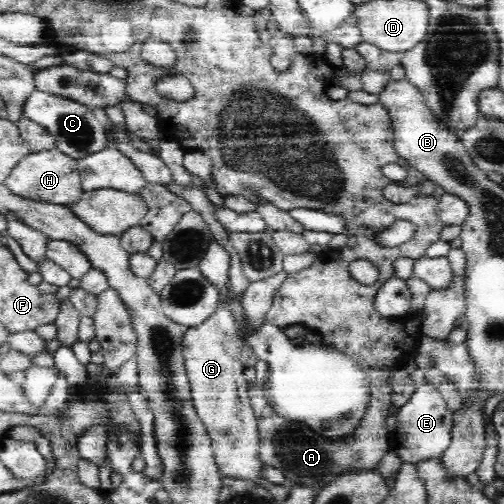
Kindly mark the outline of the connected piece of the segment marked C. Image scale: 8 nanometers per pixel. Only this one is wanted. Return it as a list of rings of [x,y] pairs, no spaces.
[[[35,88],[28,100],[24,102],[22,116],[44,126],[56,140],[57,150],[74,160],[101,152],[112,144],[110,136],[100,125],[94,111],[84,103],[75,99],[64,98],[63,95],[42,92]]]

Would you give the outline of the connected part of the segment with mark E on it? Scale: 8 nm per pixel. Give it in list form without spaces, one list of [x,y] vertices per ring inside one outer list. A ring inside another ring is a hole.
[[[426,378],[417,381],[413,395],[399,408],[393,418],[393,443],[398,445],[398,456],[403,462],[415,465],[430,458],[441,458],[451,445],[453,412],[442,398],[440,391]]]

